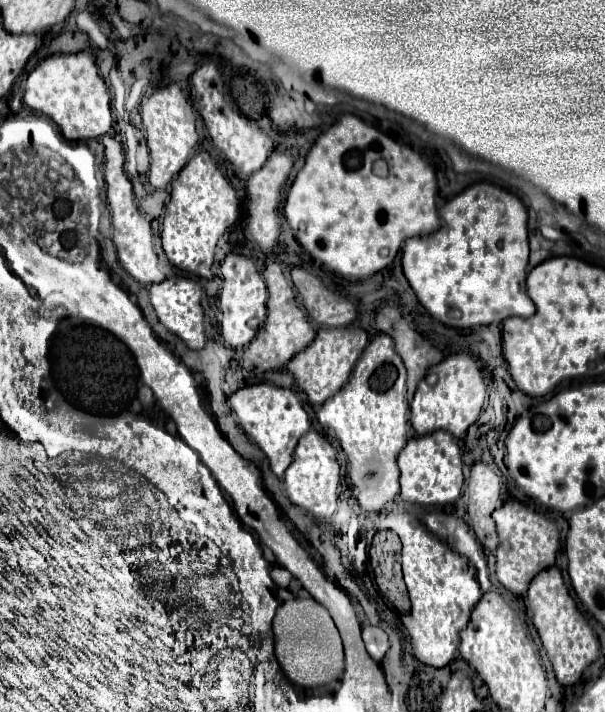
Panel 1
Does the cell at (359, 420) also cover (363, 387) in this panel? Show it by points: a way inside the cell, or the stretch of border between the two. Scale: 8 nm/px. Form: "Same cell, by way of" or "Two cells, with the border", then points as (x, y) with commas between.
Same cell, by way of (356, 404)

